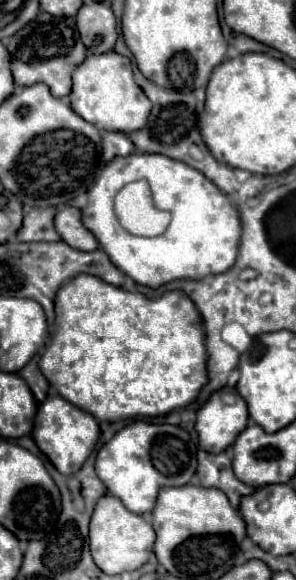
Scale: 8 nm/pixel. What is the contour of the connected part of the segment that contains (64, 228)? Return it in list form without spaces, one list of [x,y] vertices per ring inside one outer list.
[[[73,206],[61,208],[55,216],[55,228],[57,228],[59,236],[67,244],[71,244],[71,248],[75,248],[75,250],[91,252],[91,250],[99,248],[99,242],[95,240],[95,236],[83,226],[79,208],[73,208]]]

